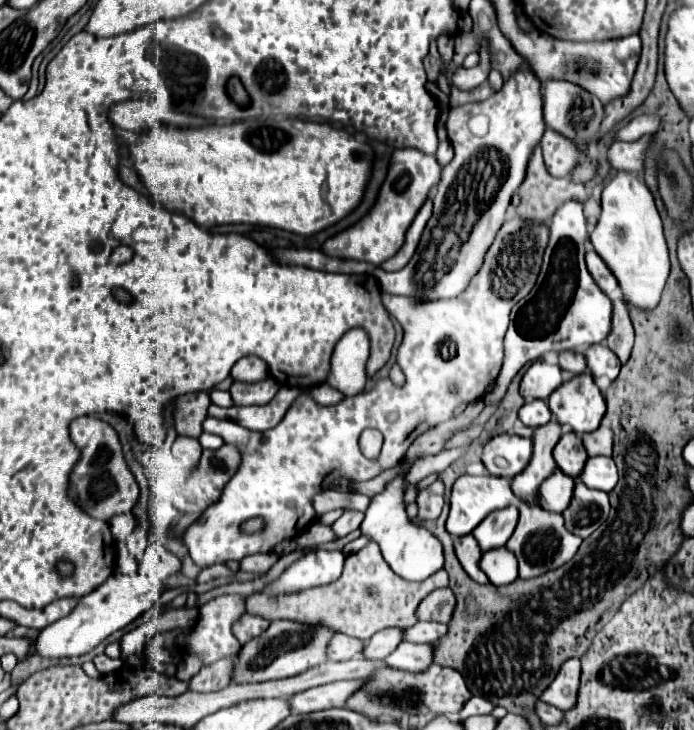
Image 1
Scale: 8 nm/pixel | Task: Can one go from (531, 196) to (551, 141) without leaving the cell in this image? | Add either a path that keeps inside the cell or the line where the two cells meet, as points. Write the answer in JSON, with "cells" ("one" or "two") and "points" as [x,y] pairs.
{"cells":"two","points":[[539,147],[541,147],[541,151],[543,152],[544,164],[546,165],[548,172],[552,176],[555,176],[556,178],[571,177]]}

